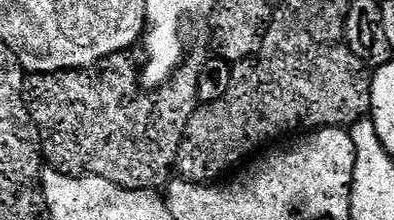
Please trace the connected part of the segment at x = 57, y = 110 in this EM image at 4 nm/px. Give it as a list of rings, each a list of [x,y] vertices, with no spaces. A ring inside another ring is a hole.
[[[200,51],[192,55],[193,53],[183,60],[163,87],[156,87],[151,91],[143,88],[139,64],[134,64],[129,59],[131,56],[126,53],[110,55],[107,59],[101,59],[91,67],[82,67],[79,71],[27,74],[22,93],[26,97],[26,108],[40,133],[45,166],[65,175],[100,177],[104,181],[112,181],[118,187],[127,187],[130,191],[165,188],[171,182],[178,158],[178,146],[187,131],[188,121],[200,105],[199,77],[206,55]]]

